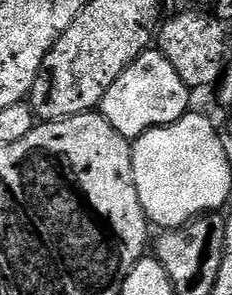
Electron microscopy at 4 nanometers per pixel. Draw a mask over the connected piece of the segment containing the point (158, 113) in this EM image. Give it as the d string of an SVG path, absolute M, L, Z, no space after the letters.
M157 50L143 52L141 58L132 62L116 82L104 94L100 105L100 115L114 127L120 135L137 138L150 128L163 128L165 124L175 124L181 116L187 115L191 89L172 70L172 62Z

